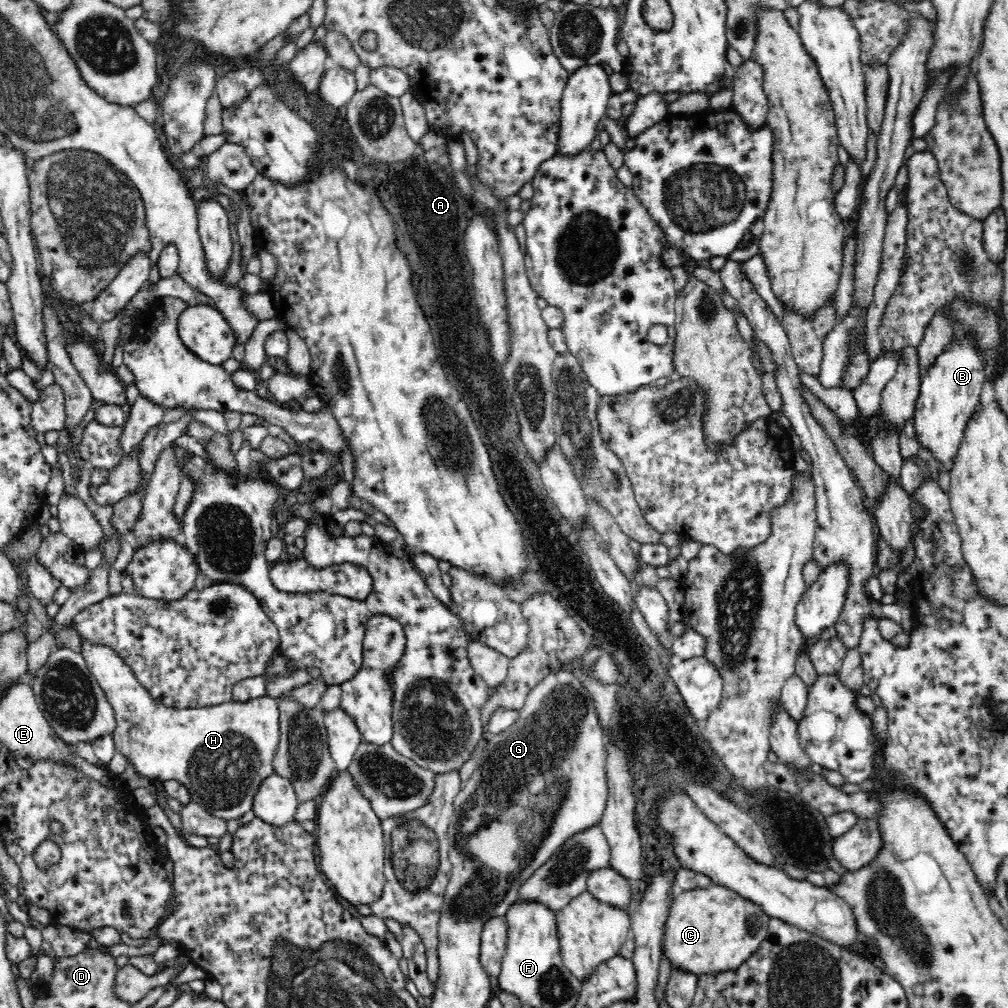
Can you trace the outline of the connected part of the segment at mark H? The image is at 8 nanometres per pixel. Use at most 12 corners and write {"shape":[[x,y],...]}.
{"shape":[[114,651],[82,655],[116,750],[225,821],[253,808],[281,734],[266,694],[168,708]]}

